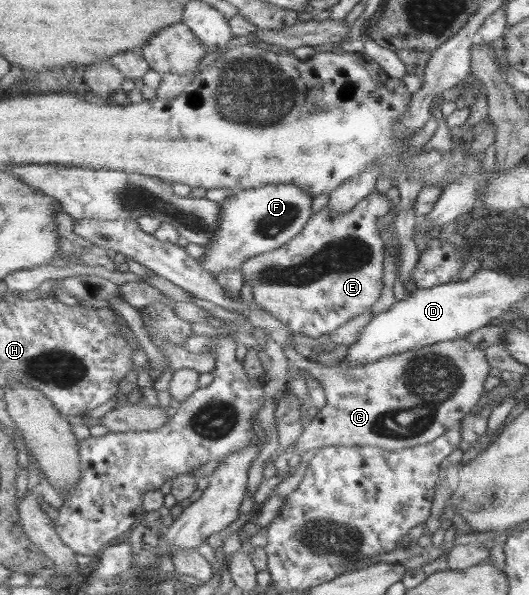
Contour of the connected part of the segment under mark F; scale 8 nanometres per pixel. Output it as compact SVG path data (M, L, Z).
M267 185L230 194L220 203L219 229L199 264L215 280L223 272L241 270L251 258L282 248L303 232L313 216L313 204L314 198L295 185Z

